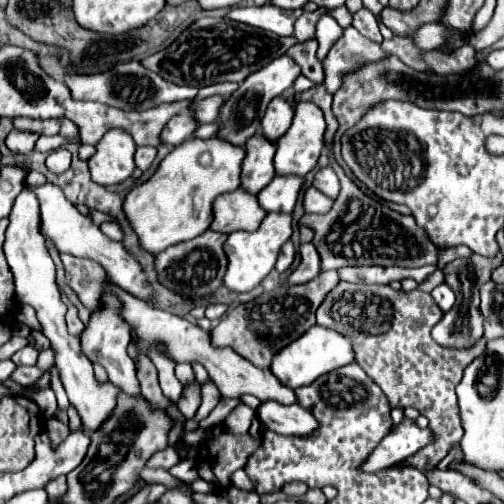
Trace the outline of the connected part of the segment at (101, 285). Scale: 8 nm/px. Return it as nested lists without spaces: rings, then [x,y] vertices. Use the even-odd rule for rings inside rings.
[[[59,255],[65,267],[65,277],[67,285],[77,293],[79,301],[91,311],[101,309],[101,299],[105,293],[107,283],[107,273],[99,263],[93,263],[89,259],[77,259],[73,255]]]

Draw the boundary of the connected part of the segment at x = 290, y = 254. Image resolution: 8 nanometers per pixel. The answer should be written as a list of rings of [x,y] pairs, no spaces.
[[[287,241],[287,243],[283,245],[283,249],[281,249],[281,253],[279,253],[279,259],[277,259],[275,269],[277,269],[279,273],[283,273],[283,271],[293,263],[293,259],[295,259],[295,247],[293,247],[291,241]]]

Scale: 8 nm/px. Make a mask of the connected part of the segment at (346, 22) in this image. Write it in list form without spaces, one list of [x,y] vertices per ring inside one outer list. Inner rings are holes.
[[[339,7],[339,9],[333,9],[333,11],[329,11],[329,15],[333,15],[335,19],[337,19],[337,23],[345,29],[345,27],[349,27],[351,25],[351,21],[353,21],[353,15],[349,13],[349,9],[347,7]]]

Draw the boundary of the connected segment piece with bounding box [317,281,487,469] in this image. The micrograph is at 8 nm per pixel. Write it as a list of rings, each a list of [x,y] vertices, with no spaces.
[[[341,281],[317,309],[317,325],[333,329],[351,339],[355,363],[373,377],[387,395],[391,407],[415,407],[429,419],[429,427],[437,431],[437,443],[411,455],[407,463],[427,469],[437,465],[453,443],[463,437],[455,387],[461,381],[463,369],[485,351],[487,339],[467,349],[437,345],[431,339],[431,329],[445,313],[433,303],[429,293],[419,289],[405,293],[393,291],[389,285],[359,285]]]

